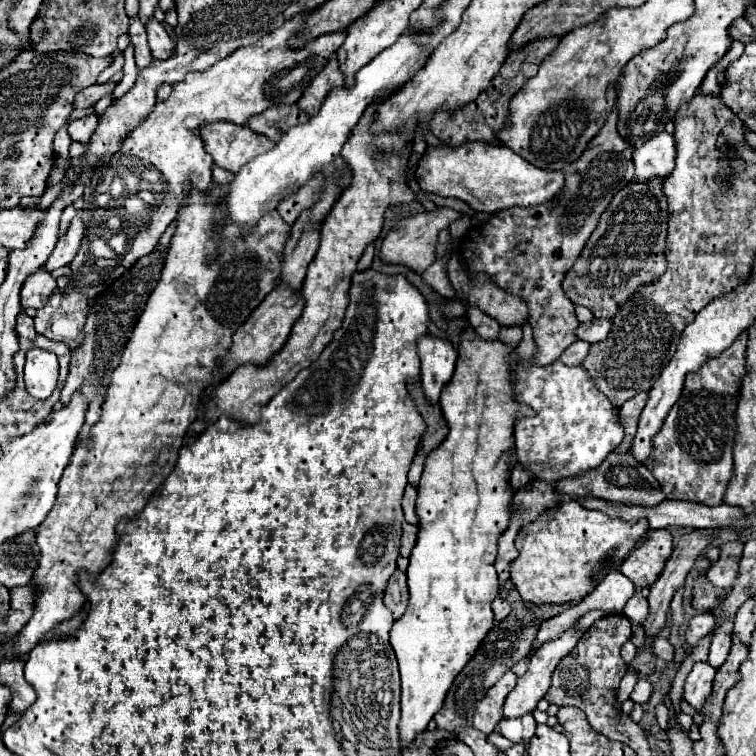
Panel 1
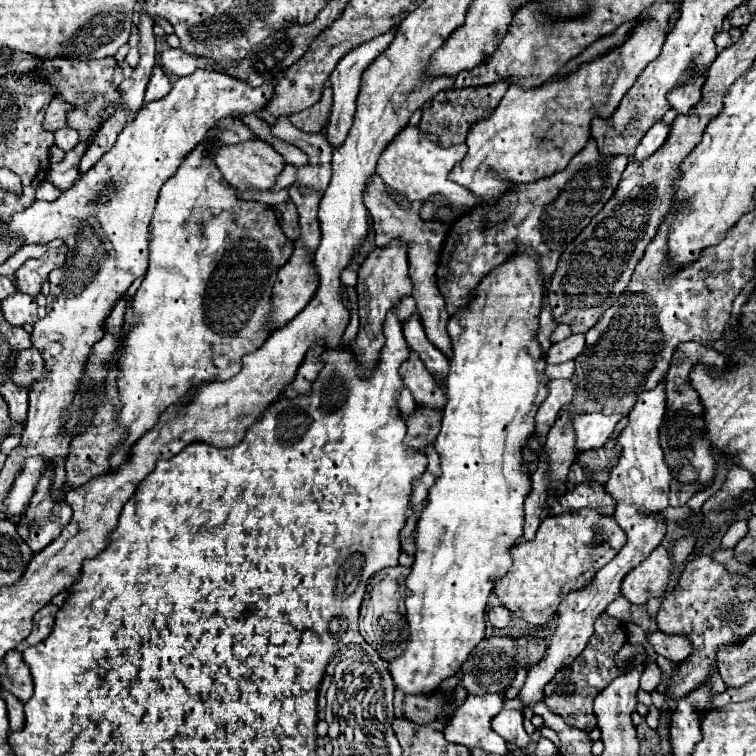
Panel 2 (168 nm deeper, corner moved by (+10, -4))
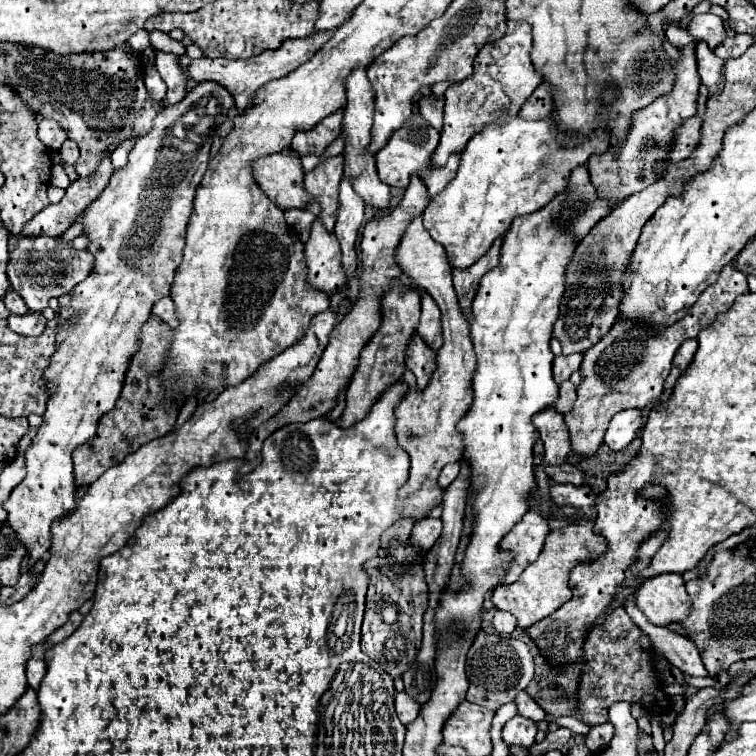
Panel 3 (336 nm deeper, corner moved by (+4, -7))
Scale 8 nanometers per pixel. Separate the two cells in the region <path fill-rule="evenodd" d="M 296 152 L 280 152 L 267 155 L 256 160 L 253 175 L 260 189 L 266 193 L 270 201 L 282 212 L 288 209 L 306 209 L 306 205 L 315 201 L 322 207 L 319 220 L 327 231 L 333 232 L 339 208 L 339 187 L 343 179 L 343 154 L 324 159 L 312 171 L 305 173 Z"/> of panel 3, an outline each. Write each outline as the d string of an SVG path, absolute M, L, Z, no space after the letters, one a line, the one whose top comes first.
M280 152L256 160L253 175L260 189L282 212L306 209L313 201L304 187L305 171L296 152Z
M343 154L324 159L312 171L305 173L304 187L313 201L320 204L319 220L333 232L339 208L339 187L343 179Z

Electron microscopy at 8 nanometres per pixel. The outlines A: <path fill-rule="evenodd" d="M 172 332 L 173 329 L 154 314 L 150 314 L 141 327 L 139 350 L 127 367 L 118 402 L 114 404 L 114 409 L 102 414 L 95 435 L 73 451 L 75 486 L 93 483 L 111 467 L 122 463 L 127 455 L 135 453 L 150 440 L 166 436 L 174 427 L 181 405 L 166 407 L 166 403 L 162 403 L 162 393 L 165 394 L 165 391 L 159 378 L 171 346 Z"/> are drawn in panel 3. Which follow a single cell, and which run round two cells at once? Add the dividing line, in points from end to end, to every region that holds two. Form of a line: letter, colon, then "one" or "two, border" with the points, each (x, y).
A: one

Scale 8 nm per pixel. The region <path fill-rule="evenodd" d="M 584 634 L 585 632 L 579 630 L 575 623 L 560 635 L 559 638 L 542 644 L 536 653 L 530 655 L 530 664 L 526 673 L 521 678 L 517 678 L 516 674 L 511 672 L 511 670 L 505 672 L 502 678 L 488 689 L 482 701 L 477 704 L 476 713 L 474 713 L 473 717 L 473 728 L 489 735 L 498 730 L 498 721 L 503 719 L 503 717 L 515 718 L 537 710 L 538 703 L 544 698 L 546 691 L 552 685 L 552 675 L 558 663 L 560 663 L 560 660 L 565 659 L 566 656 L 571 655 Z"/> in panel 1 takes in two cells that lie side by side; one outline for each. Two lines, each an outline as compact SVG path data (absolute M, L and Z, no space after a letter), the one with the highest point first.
M575 623L570 626L566 632L560 635L559 638L542 644L541 648L536 653L530 655L530 664L528 665L526 673L521 678L517 678L513 690L511 690L508 697L506 697L503 707L503 717L515 718L537 710L536 707L538 706L538 703L544 698L546 691L550 689L550 686L552 685L552 675L554 670L556 670L558 663L560 663L560 660L565 659L566 656L571 655L584 634L585 632L579 630Z
M508 670L494 686L488 689L482 701L477 704L476 713L474 713L473 728L475 730L487 735L498 730L498 721L503 719L506 697L513 690L516 682L516 674Z

